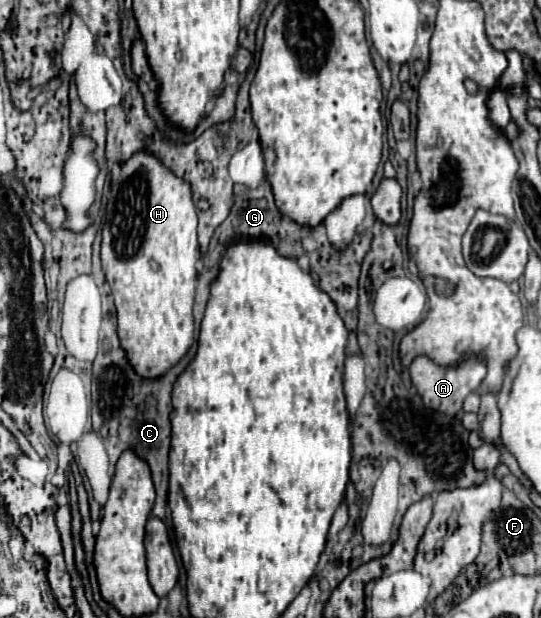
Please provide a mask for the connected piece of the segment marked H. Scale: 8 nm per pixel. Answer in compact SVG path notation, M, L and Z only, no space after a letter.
M146 150L136 152L128 162L122 164L118 180L114 182L112 190L110 190L110 204L106 208L106 224L102 230L102 272L106 276L106 282L110 284L112 296L114 296L114 304L116 304L116 312L118 312L118 338L120 338L120 346L126 352L126 358L130 362L130 366L136 370L138 376L150 380L150 378L160 378L162 374L166 374L172 366L176 366L186 352L190 350L192 342L194 342L194 318L192 318L192 304L194 304L194 292L196 292L196 260L198 260L198 236L196 236L196 226L198 226L198 216L196 216L196 208L192 202L192 190L190 186L176 178L166 166L162 166L160 160L156 160L154 156L150 156Z

